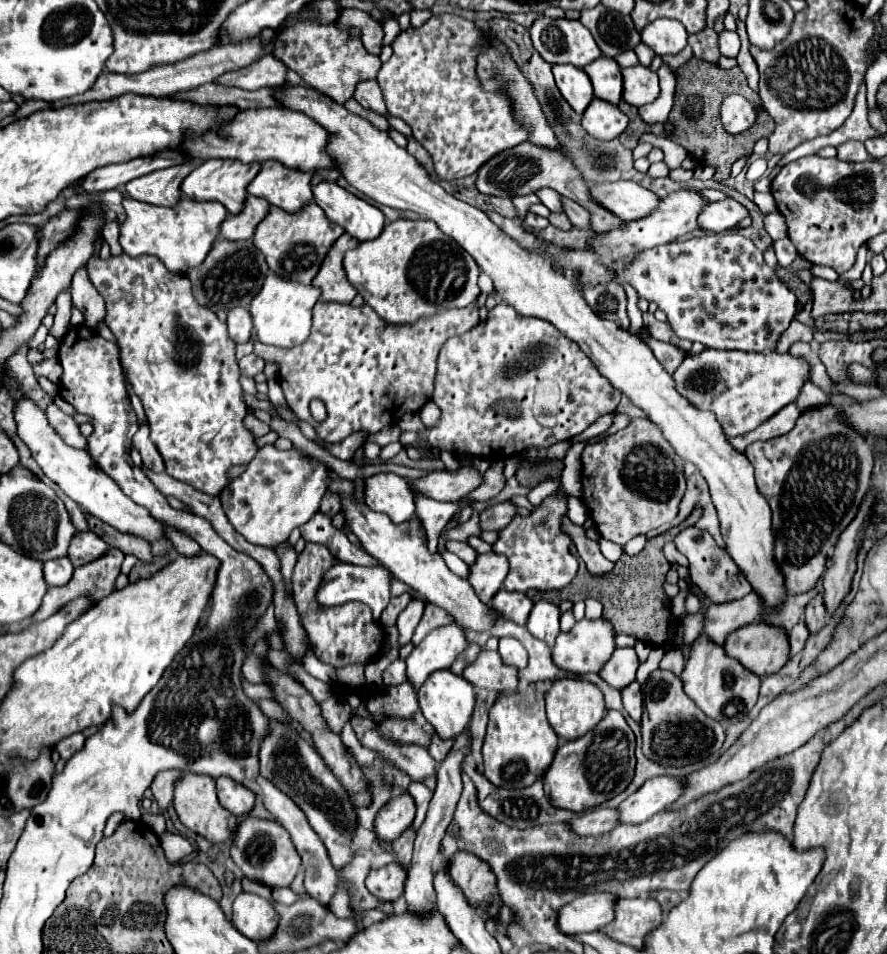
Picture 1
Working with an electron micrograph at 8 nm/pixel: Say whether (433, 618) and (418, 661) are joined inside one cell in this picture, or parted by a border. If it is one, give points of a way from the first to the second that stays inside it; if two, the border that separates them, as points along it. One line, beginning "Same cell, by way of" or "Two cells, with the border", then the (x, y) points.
Two cells, with the border (415, 646), (418, 646), (428, 636), (428, 633), (431, 633), (434, 629), (439, 629), (444, 625), (450, 625), (450, 623), (455, 622)

